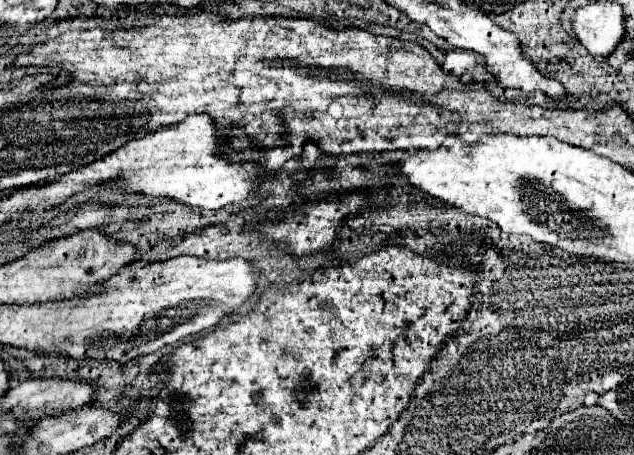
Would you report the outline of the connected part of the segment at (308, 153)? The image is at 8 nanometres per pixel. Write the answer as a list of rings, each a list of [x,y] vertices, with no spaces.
[[[309,142],[309,144],[305,144],[305,148],[303,148],[303,154],[301,154],[301,164],[305,164],[305,166],[313,166],[315,162],[319,160],[319,146],[313,146],[313,142]]]

